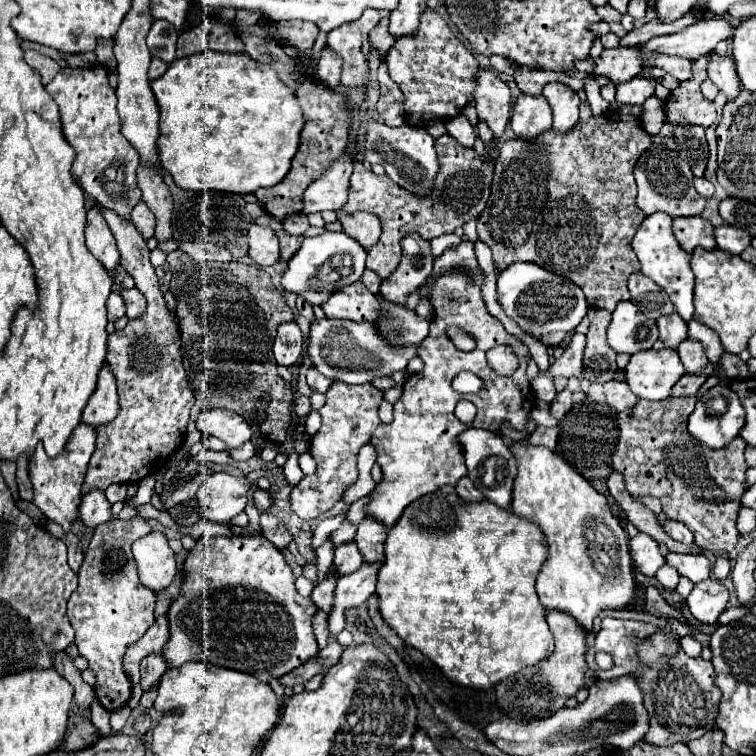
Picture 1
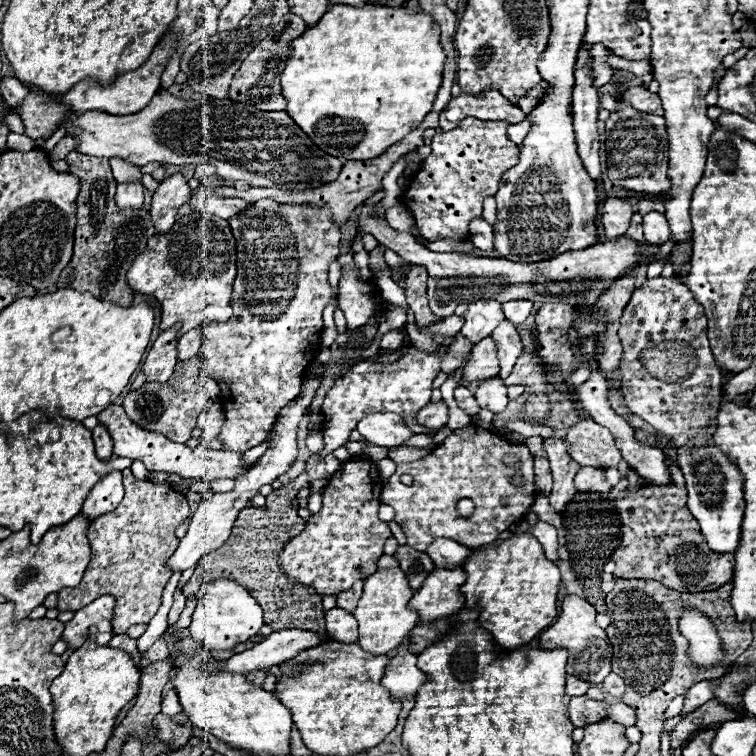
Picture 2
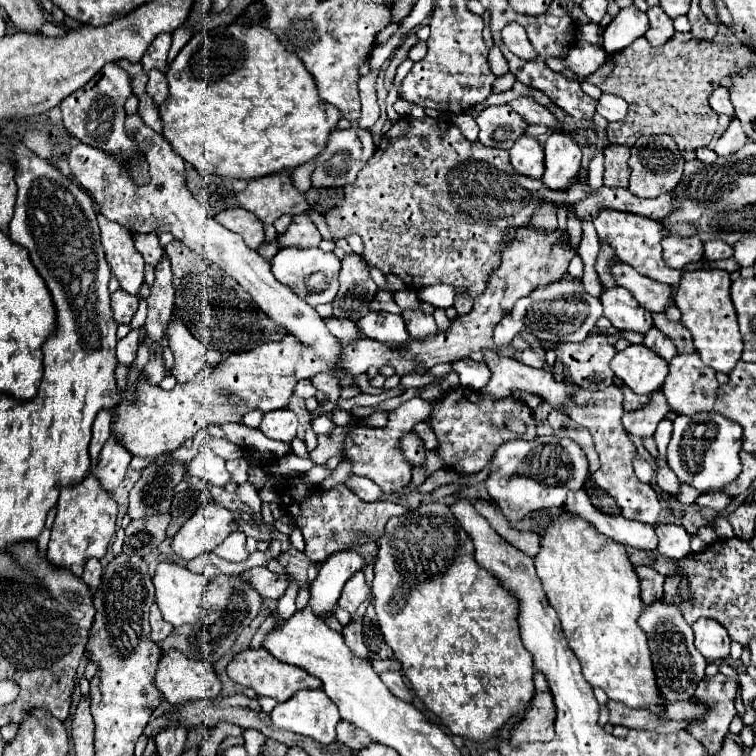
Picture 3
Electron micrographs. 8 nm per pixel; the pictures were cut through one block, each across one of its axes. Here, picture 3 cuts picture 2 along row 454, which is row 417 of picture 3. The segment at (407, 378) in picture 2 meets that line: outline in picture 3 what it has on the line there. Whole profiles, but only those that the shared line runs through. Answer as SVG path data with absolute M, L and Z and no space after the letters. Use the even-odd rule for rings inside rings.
M318 416L318 418L312 420L312 430L314 430L314 434L326 434L326 432L332 430L332 428L334 428L334 424L332 424L332 420L328 420L326 416Z

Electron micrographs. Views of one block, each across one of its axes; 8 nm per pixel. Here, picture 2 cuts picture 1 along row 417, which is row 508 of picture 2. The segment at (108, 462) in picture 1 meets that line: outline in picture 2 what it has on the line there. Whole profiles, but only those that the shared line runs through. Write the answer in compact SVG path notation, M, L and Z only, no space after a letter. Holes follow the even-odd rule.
M126 468L124 476L124 500L118 508L102 518L96 518L88 528L88 540L92 548L92 560L78 588L58 592L58 610L80 610L102 594L116 598L112 614L112 632L126 634L134 624L148 624L160 608L162 590L172 572L166 568L166 558L178 548L176 528L188 518L190 508L186 496L174 492L168 482L156 484L150 480L136 480Z

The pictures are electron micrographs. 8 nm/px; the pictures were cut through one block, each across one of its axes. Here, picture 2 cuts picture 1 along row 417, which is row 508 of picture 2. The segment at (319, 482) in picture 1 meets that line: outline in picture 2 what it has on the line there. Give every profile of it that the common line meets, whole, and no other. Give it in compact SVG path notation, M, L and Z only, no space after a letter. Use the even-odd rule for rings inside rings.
M368 460L344 462L324 488L322 510L306 522L304 532L290 538L280 552L280 568L296 582L314 588L320 596L338 596L350 590L354 582L366 580L378 572L378 558L384 554L384 542L392 536L386 522L378 518L382 480L376 464Z

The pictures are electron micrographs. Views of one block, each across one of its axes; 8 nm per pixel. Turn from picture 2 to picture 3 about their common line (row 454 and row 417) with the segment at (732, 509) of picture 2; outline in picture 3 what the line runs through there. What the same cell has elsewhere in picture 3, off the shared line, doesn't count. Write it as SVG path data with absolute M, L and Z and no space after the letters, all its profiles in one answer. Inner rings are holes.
M714 410L698 412L694 416L682 414L676 416L674 420L674 432L668 444L668 466L680 480L688 482L696 490L710 490L710 488L722 490L722 486L734 482L734 478L740 474L740 458L738 458L740 450L742 450L742 426L738 426L738 422L732 422L722 414L716 414Z

